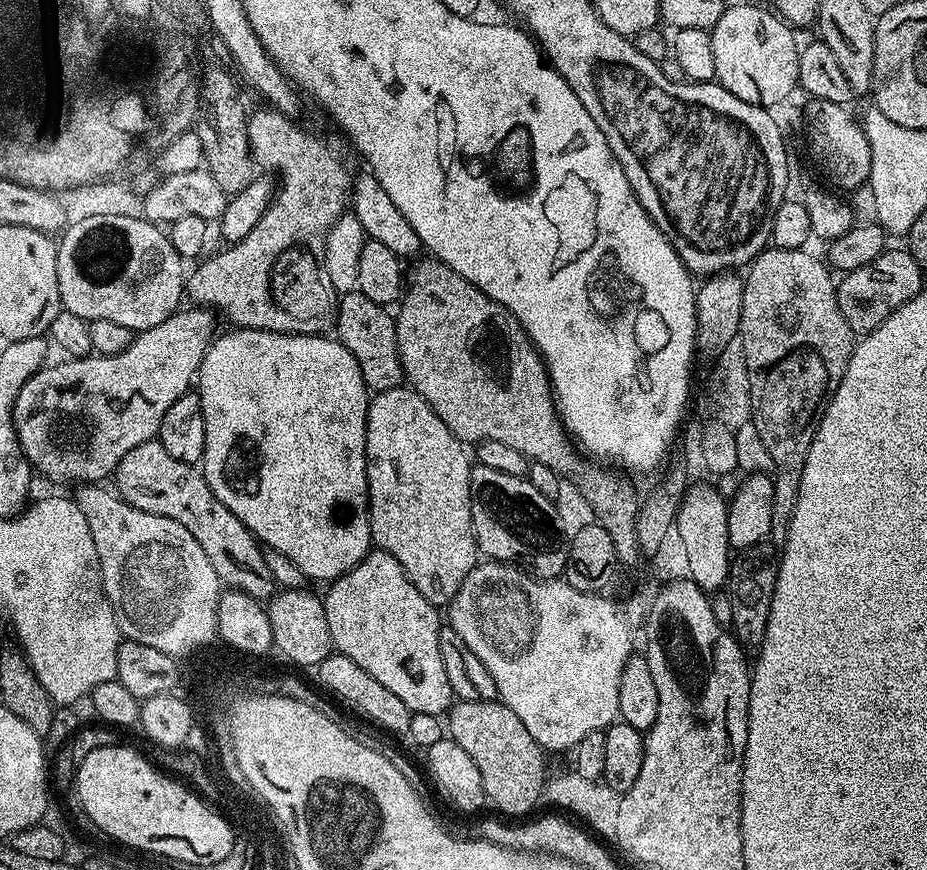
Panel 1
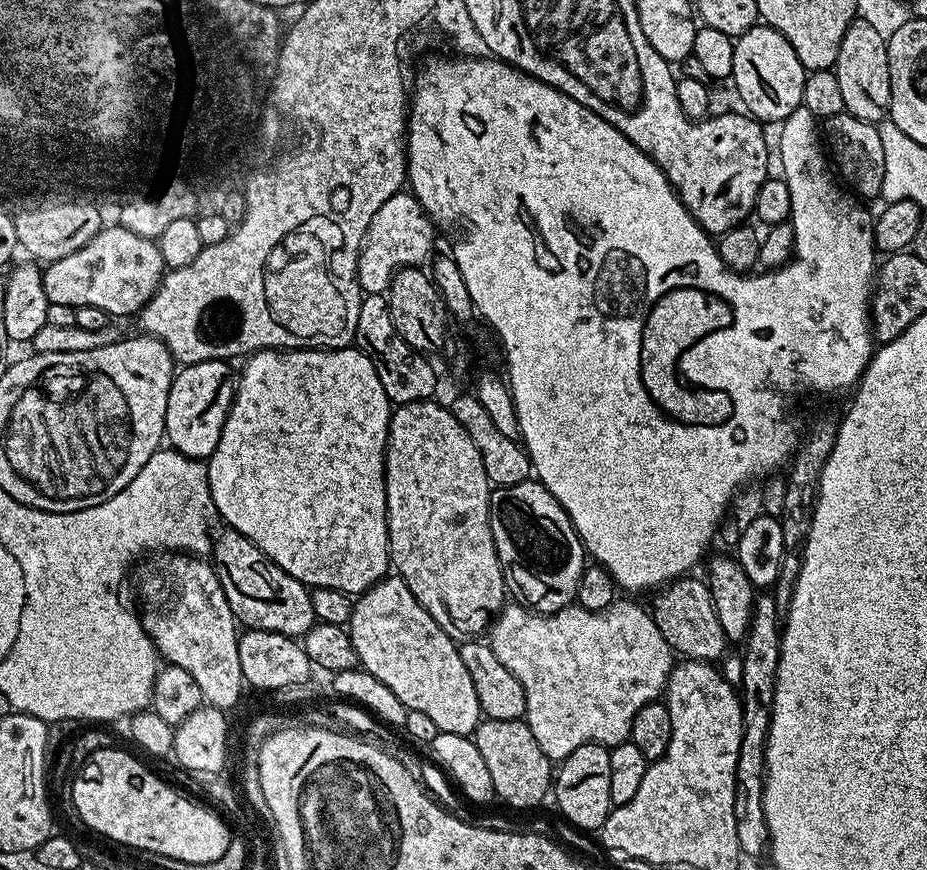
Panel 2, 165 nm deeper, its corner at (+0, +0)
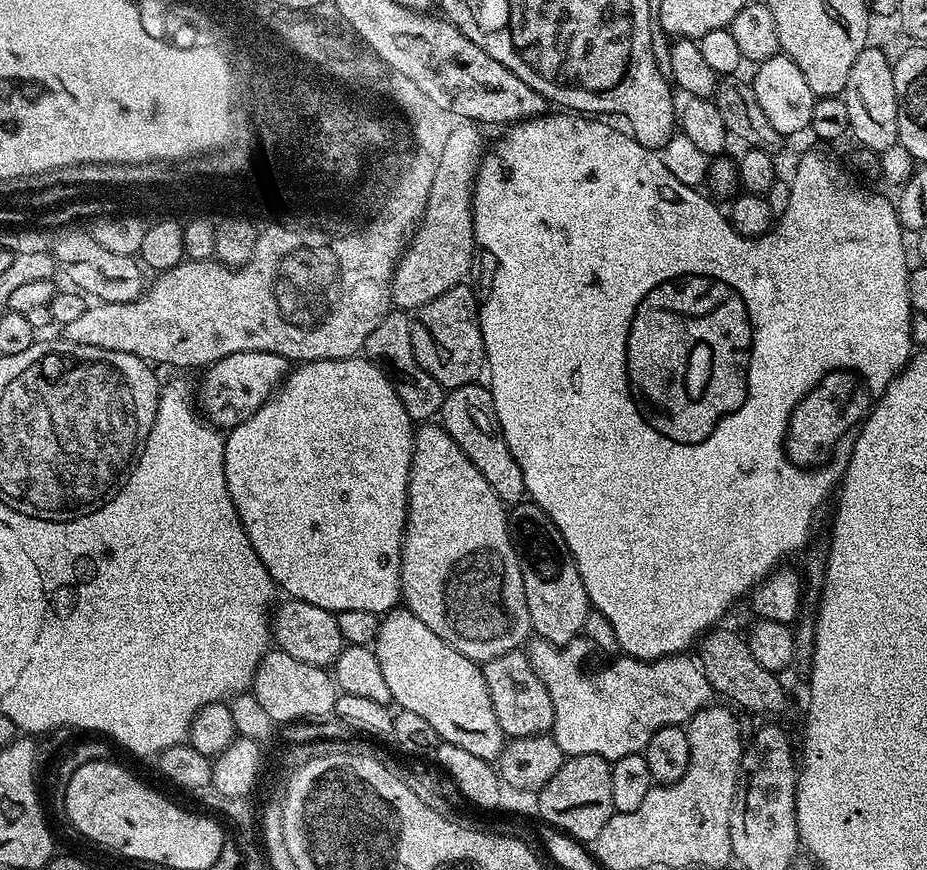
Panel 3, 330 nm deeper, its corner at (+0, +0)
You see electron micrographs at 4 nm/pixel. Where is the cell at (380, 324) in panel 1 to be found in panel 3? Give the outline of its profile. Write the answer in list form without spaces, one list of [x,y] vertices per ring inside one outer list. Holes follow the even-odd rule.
[[[389,311],[388,315],[382,318],[382,322],[378,322],[374,330],[370,330],[370,338],[366,338],[362,352],[388,376],[398,398],[402,398],[402,406],[406,406],[406,414],[412,421],[428,422],[439,417],[446,389],[434,377],[426,374],[426,370],[418,366],[418,358],[414,358],[412,321],[407,311]]]

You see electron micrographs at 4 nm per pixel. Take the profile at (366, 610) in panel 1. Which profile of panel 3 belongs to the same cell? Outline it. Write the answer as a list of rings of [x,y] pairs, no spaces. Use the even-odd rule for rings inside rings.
[[[404,606],[383,613],[374,651],[397,709],[426,718],[445,744],[462,746],[462,750],[489,762],[499,757],[506,737],[498,726],[498,718],[494,718],[490,690],[486,690],[486,678],[477,661],[466,658],[438,638],[422,618]]]

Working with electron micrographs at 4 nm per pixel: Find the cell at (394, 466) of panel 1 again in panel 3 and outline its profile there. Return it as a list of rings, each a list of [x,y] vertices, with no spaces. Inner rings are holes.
[[[436,422],[421,423],[415,429],[412,441],[412,465],[408,479],[408,520],[404,524],[404,545],[400,551],[400,594],[408,611],[422,618],[422,622],[426,622],[426,626],[430,626],[430,630],[434,630],[438,638],[445,640],[466,658],[477,662],[517,651],[529,639],[532,632],[530,610],[526,606],[526,586],[522,586],[522,570],[516,557],[516,547],[512,544],[512,535],[508,533],[506,505],[498,498],[498,494],[494,494],[494,490],[490,490],[490,482],[482,478],[478,466],[474,466],[474,462],[470,462],[470,458],[462,454],[458,442],[454,442],[454,438],[450,438],[448,431]]]

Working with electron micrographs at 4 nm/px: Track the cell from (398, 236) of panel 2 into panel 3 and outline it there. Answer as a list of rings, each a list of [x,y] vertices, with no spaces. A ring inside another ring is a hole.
[[[460,122],[446,141],[445,154],[436,162],[434,182],[430,186],[430,198],[424,203],[424,215],[420,217],[404,255],[392,273],[392,304],[400,310],[415,310],[426,302],[438,298],[465,279],[468,271],[474,268],[476,239],[472,229],[472,185],[476,178],[476,169],[480,167],[484,140],[475,123]]]

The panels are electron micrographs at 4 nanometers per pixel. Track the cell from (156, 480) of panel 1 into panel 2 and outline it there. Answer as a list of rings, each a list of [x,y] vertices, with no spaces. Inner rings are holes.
[[[225,527],[223,531],[215,533],[210,556],[222,582],[226,602],[230,602],[230,610],[237,621],[245,629],[257,628],[293,638],[304,637],[313,624],[317,623],[312,592],[308,585],[286,574],[282,566],[266,558],[266,554],[262,554],[262,550],[254,546],[254,542],[250,542],[233,528]]]

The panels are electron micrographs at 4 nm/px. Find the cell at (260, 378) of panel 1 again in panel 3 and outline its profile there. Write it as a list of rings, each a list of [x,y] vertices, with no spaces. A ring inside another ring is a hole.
[[[357,354],[341,360],[310,360],[293,367],[284,377],[284,383],[246,422],[227,433],[224,441],[224,473],[230,498],[238,518],[250,538],[250,546],[262,558],[262,566],[270,574],[281,593],[293,600],[310,602],[330,613],[346,610],[370,610],[377,614],[391,612],[401,603],[400,551],[404,545],[404,524],[408,520],[408,479],[412,465],[414,421],[406,414],[402,398],[394,390],[382,369],[363,355]]]

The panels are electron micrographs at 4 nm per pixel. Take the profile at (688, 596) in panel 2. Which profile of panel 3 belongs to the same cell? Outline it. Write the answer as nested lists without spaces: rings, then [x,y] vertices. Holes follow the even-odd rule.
[[[717,626],[704,633],[698,641],[700,656],[698,663],[710,682],[713,693],[717,697],[725,696],[737,709],[745,708],[748,712],[769,712],[769,717],[776,718],[779,712],[788,708],[788,696],[780,685],[781,677],[775,672],[766,670],[766,666],[758,666],[754,654],[750,654],[750,646],[743,635],[731,632],[725,626]]]

